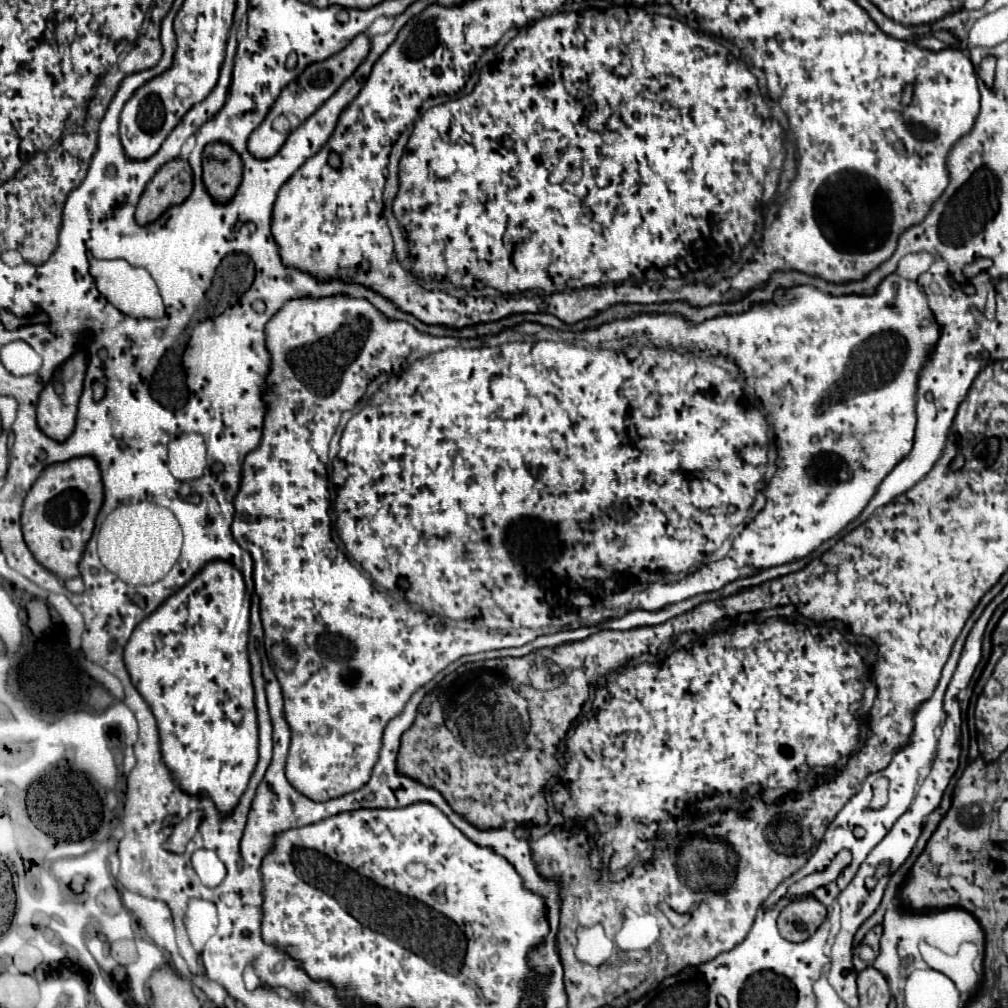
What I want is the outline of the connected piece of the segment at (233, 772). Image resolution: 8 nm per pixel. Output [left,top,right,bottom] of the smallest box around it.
[125,560,257,816]

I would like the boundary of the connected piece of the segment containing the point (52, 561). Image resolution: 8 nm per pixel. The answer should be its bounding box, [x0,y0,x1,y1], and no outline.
[21,458,103,580]

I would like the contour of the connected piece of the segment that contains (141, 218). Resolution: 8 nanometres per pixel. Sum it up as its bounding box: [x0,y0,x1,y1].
[135,160,193,226]

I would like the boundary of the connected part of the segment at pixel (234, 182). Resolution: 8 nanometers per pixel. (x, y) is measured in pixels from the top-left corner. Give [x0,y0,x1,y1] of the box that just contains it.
[203,142,243,204]

